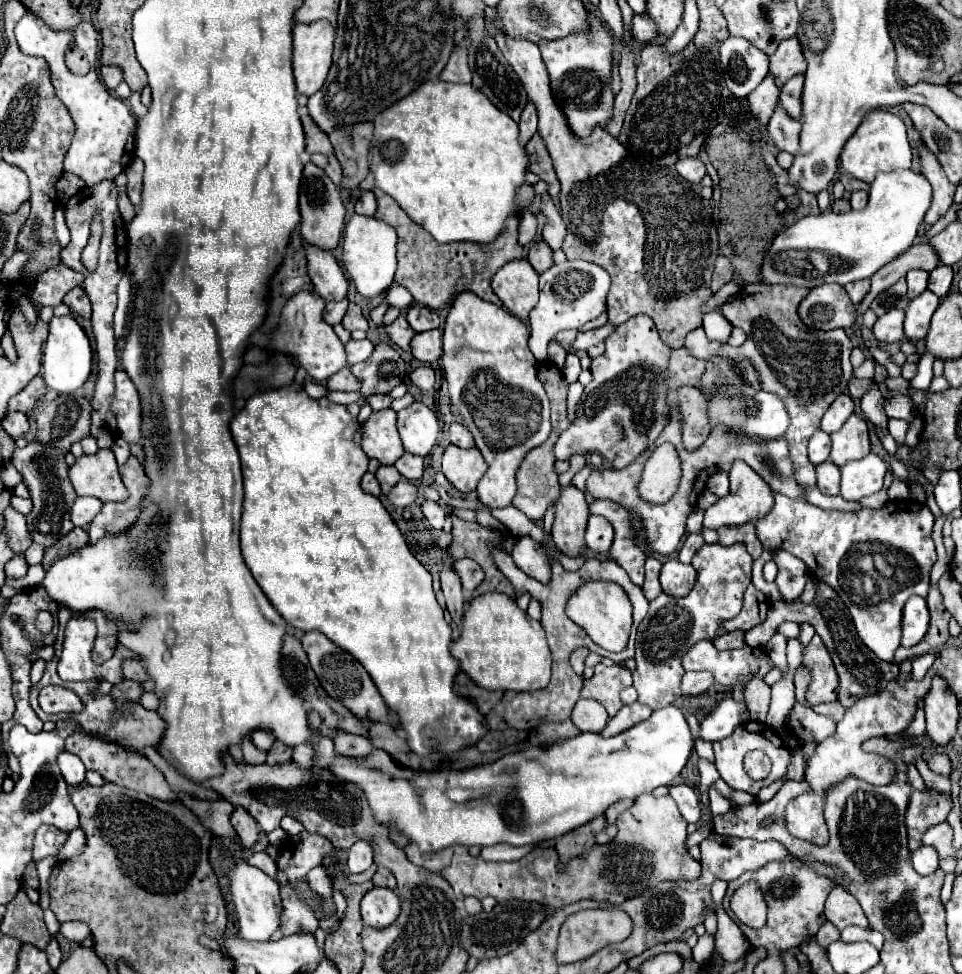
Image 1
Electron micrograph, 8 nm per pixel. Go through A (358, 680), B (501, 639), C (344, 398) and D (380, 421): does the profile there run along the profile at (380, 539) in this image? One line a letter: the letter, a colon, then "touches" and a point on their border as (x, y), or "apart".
A: touches (358, 660)
B: touches (454, 657)
C: touches (335, 402)
D: touches (364, 451)

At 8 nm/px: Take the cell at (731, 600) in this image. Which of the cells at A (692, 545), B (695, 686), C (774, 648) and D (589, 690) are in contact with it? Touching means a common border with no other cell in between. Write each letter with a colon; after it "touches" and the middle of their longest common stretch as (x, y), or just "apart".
A: touches (696, 551)
B: touches (680, 684)
C: apart
D: touches (632, 678)

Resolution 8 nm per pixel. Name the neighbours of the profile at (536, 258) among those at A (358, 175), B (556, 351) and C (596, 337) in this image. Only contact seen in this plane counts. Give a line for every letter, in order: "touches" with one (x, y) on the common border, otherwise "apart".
A: apart
B: apart
C: apart

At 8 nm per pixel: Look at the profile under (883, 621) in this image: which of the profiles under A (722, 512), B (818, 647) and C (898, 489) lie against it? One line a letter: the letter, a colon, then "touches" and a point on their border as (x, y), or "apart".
A: touches (769, 510)
B: apart
C: touches (899, 500)

